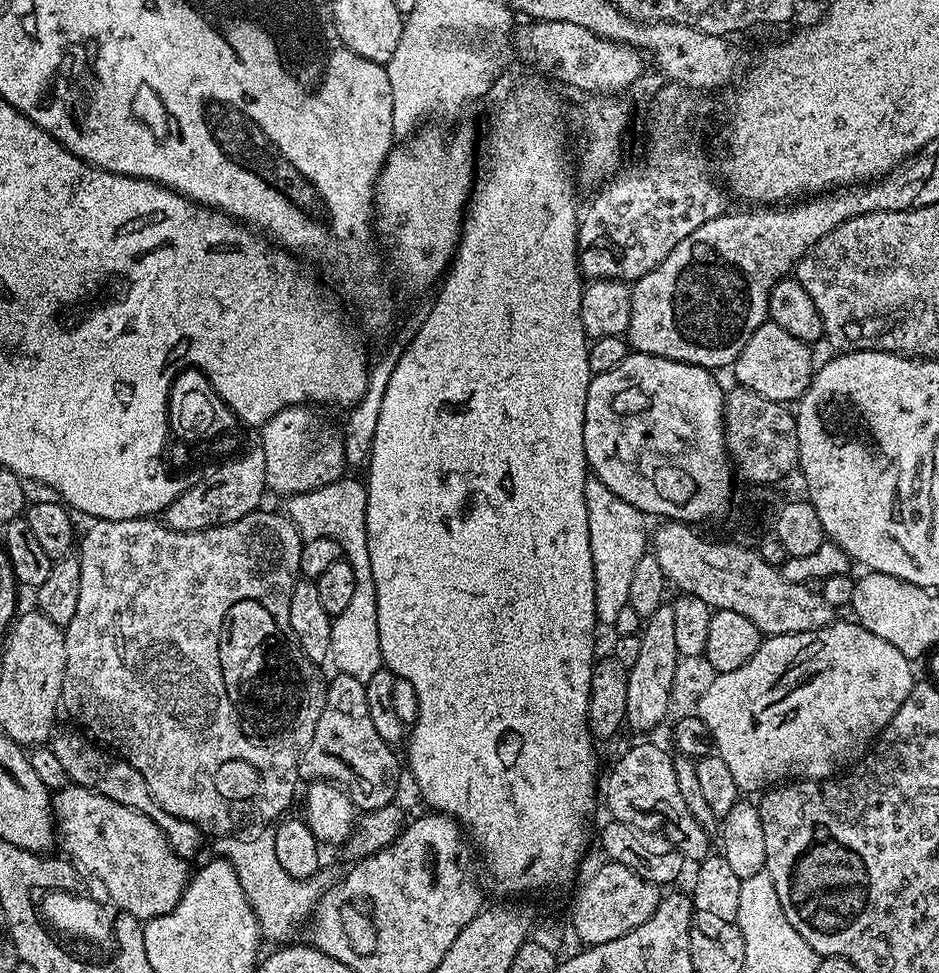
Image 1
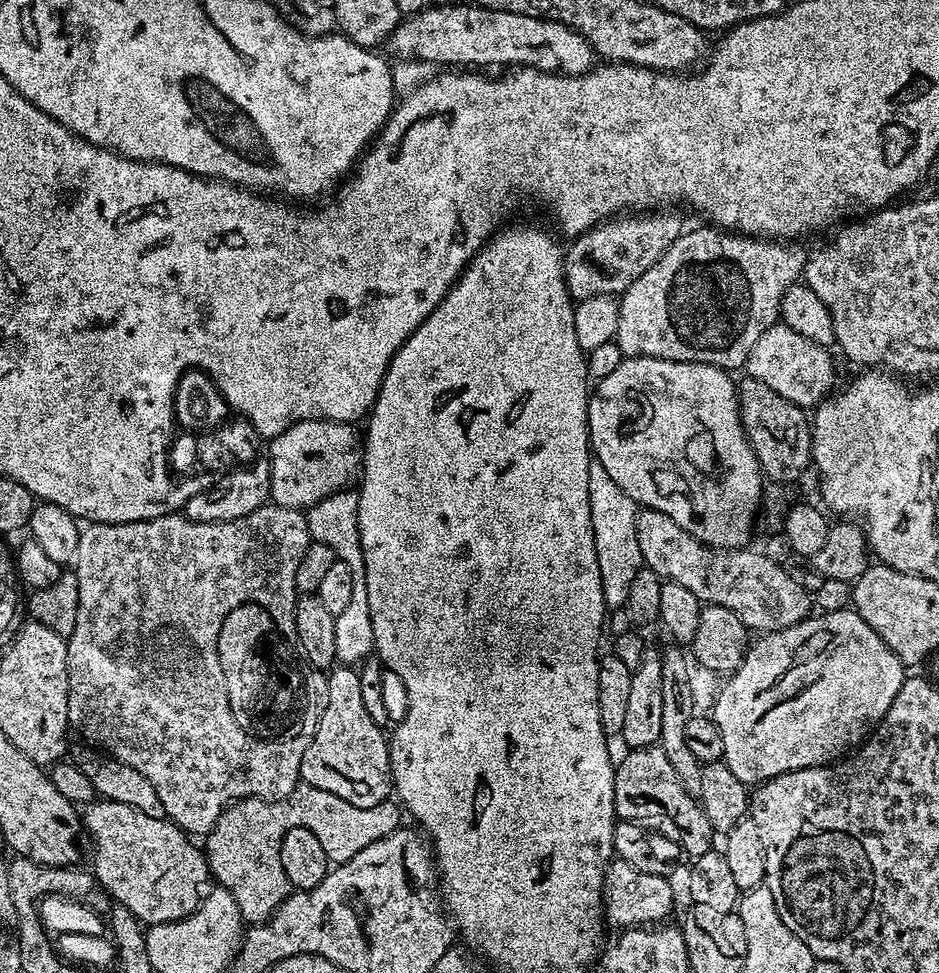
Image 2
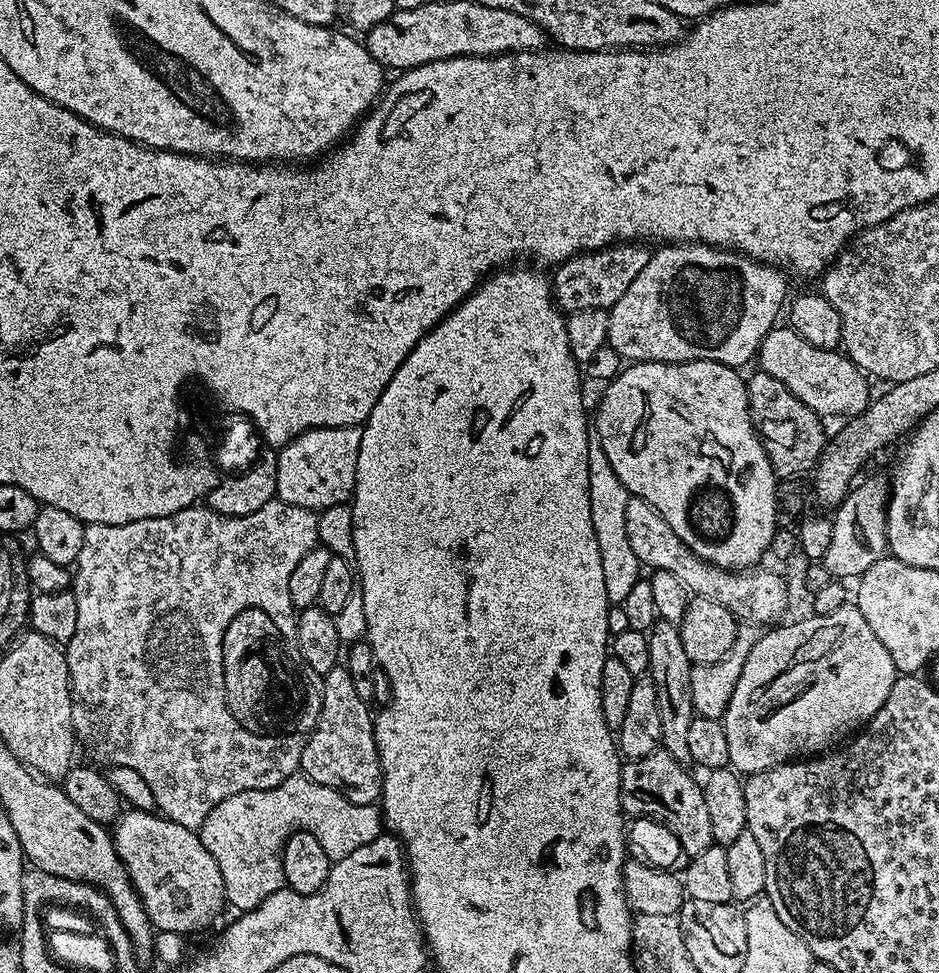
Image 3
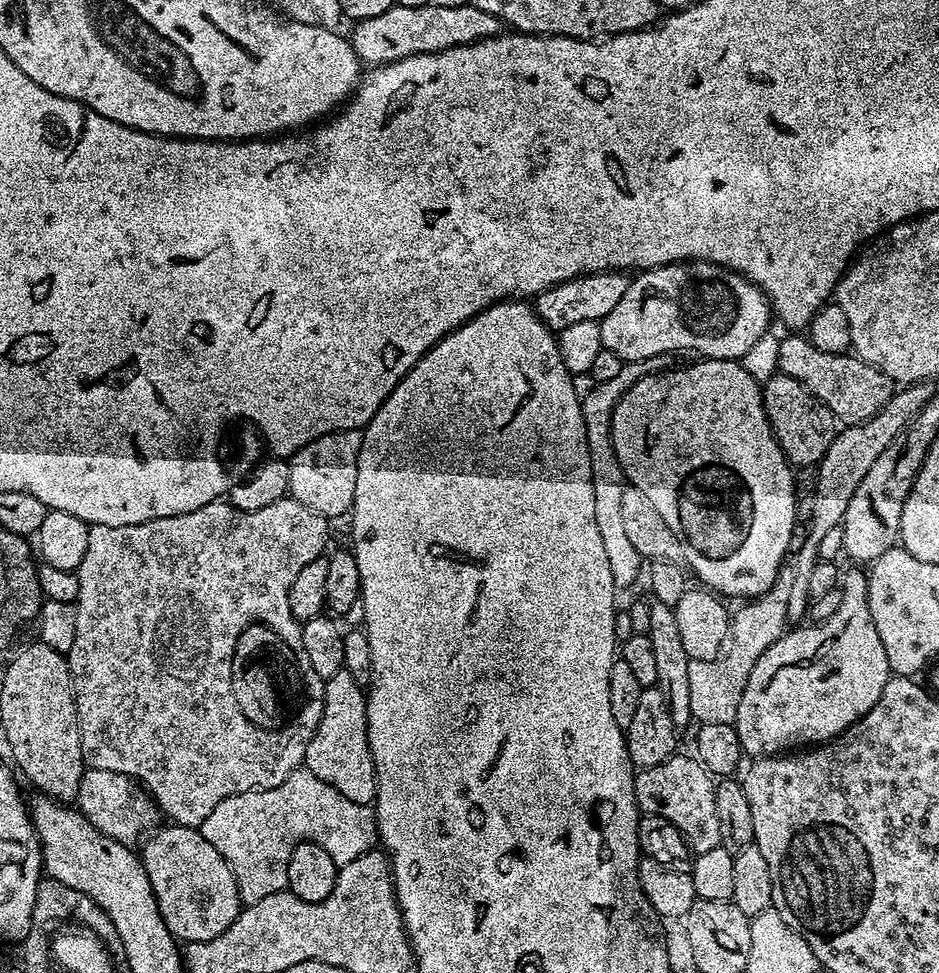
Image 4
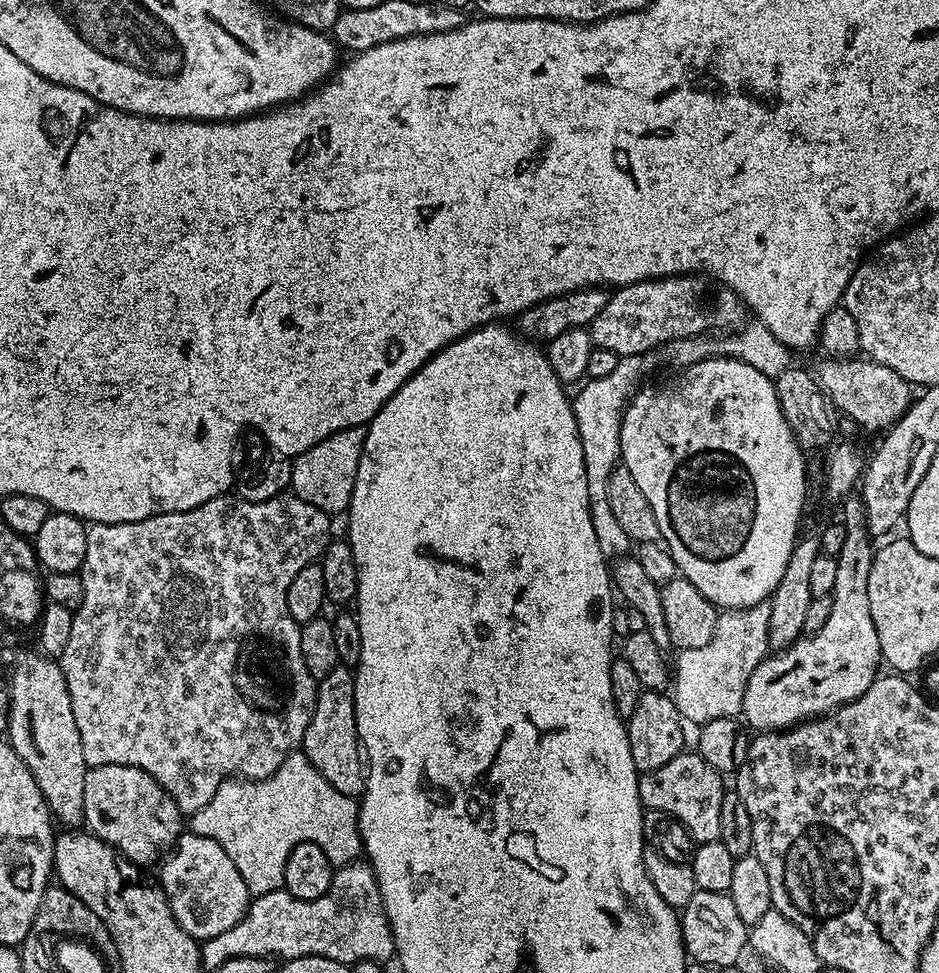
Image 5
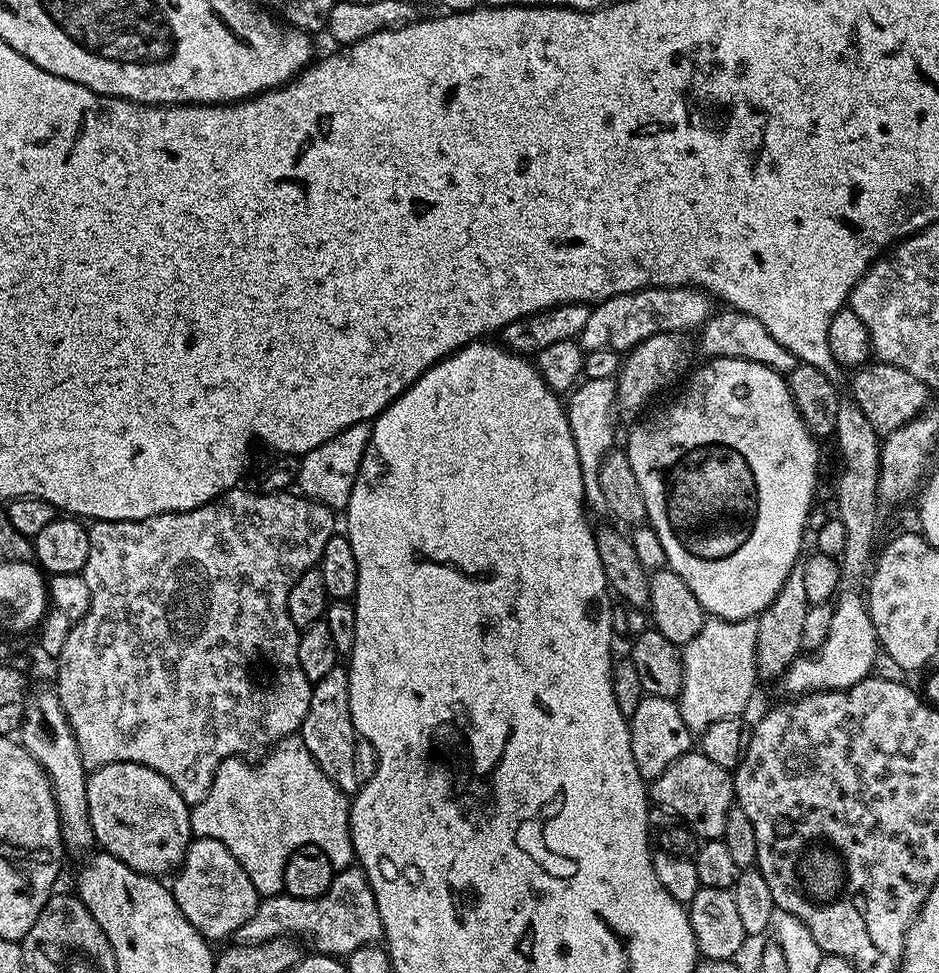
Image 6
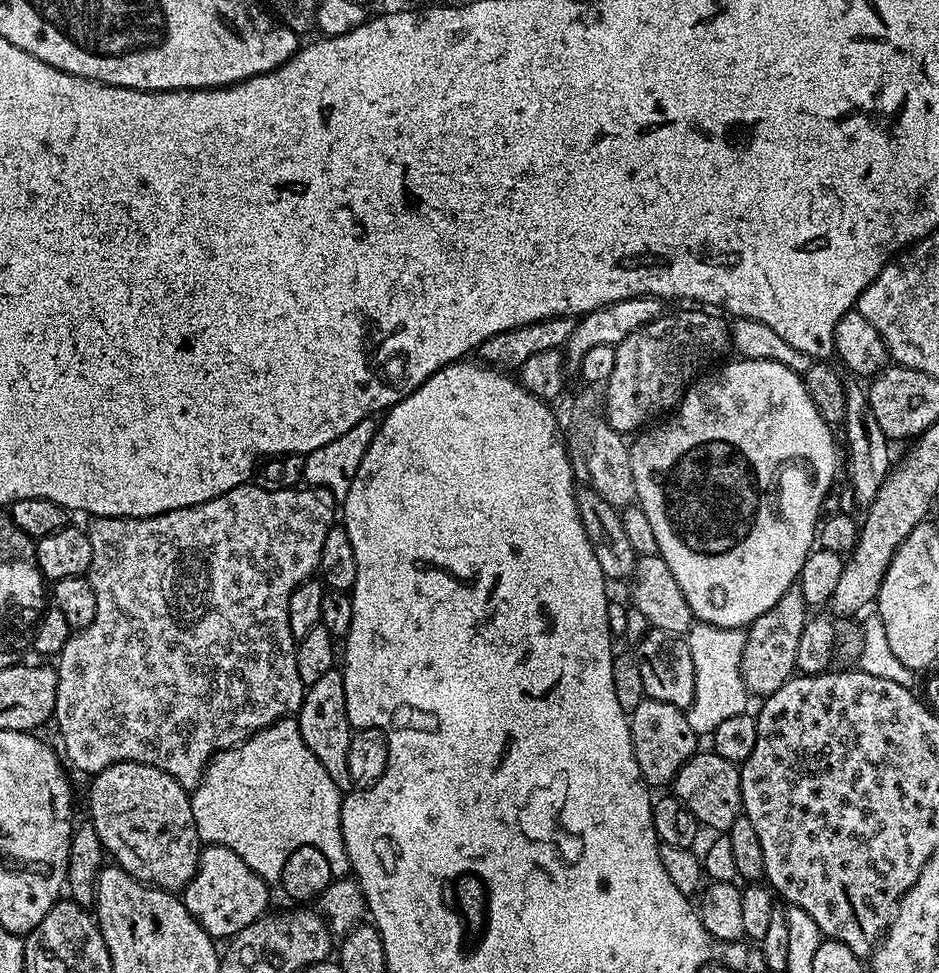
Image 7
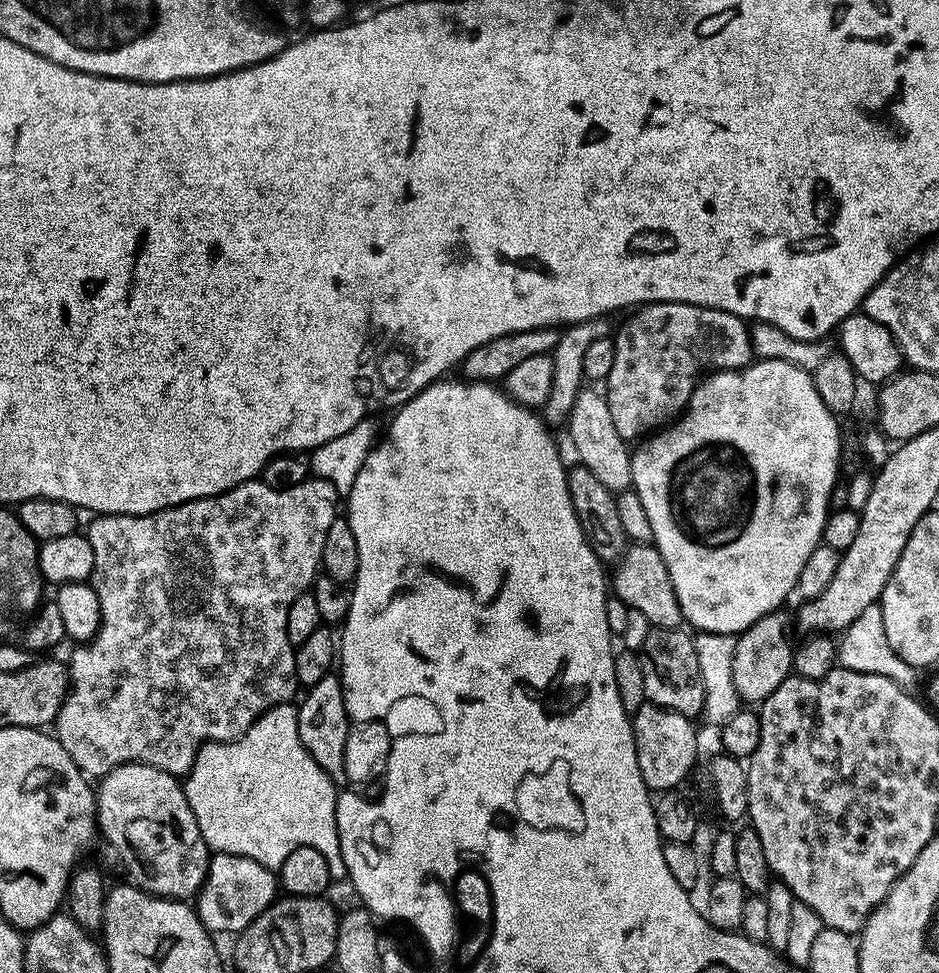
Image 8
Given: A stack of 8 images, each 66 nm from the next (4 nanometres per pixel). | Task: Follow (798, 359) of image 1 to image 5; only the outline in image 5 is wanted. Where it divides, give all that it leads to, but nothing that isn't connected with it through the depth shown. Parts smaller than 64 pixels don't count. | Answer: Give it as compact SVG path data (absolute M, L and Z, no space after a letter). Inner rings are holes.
M824 358L824 361L814 368L814 375L820 383L820 389L828 395L837 413L841 417L853 420L857 426L861 429L865 428L868 432L880 434L897 424L914 399L913 385L904 380L902 374L894 374L890 366L882 366L867 358Z

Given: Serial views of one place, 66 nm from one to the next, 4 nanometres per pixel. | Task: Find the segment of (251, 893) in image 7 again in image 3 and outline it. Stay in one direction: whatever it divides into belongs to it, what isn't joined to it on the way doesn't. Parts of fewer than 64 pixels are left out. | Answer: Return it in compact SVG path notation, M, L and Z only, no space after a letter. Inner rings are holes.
M135 810L125 811L114 827L116 853L156 932L189 934L215 922L216 915L226 908L222 870L193 829L178 826L155 811Z

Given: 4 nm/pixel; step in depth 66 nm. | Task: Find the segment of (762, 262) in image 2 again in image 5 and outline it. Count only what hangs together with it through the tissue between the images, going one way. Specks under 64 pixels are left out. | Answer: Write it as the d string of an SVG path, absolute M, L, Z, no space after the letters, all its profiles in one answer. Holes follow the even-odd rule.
M703 274L664 276L660 280L643 280L637 284L617 287L609 295L606 306L602 306L602 314L598 314L598 318L594 318L590 331L595 347L605 348L613 352L615 356L621 357L642 354L646 350L657 348L660 344L678 338L703 336L715 333L717 330L735 329L745 319L745 317L743 318L744 312L746 316L746 308L740 297L719 280L711 279Z

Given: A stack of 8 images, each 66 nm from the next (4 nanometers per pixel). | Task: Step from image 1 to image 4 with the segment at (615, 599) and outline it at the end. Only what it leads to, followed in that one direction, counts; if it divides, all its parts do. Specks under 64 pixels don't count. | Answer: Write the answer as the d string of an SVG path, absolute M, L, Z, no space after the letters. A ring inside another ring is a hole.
M671 355L629 360L624 363L622 370L618 370L618 374L614 374L614 378L610 378L610 382L596 384L588 393L585 391L580 402L582 418L586 422L586 442L590 450L590 470L594 482L594 522L598 522L598 534L602 537L602 547L606 550L606 558L610 562L610 574L614 578L617 589L620 590L630 587L639 576L641 579L642 558L638 550L634 550L634 545L628 541L622 527L620 504L622 490L626 486L626 477L612 445L612 411L616 409L622 394L634 382L638 382L643 376L651 376L671 369L674 364L672 360Z

